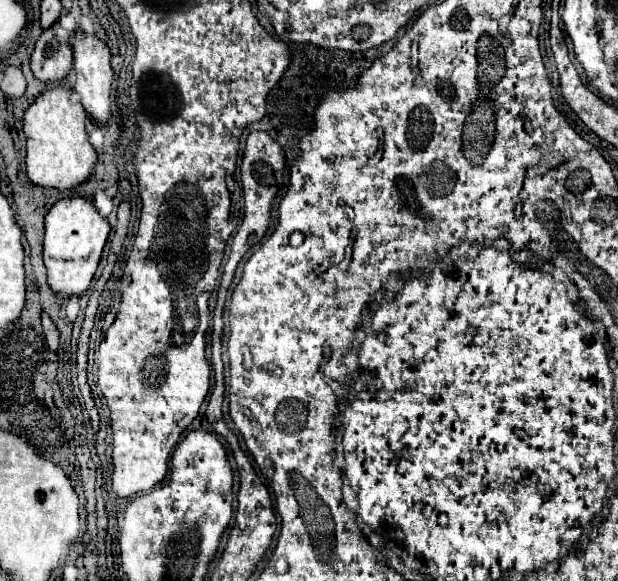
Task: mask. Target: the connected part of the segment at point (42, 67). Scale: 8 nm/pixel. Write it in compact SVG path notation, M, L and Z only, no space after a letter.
M58 23L42 31L30 55L30 67L36 79L62 81L70 73L72 49L68 39L70 31L62 29Z

